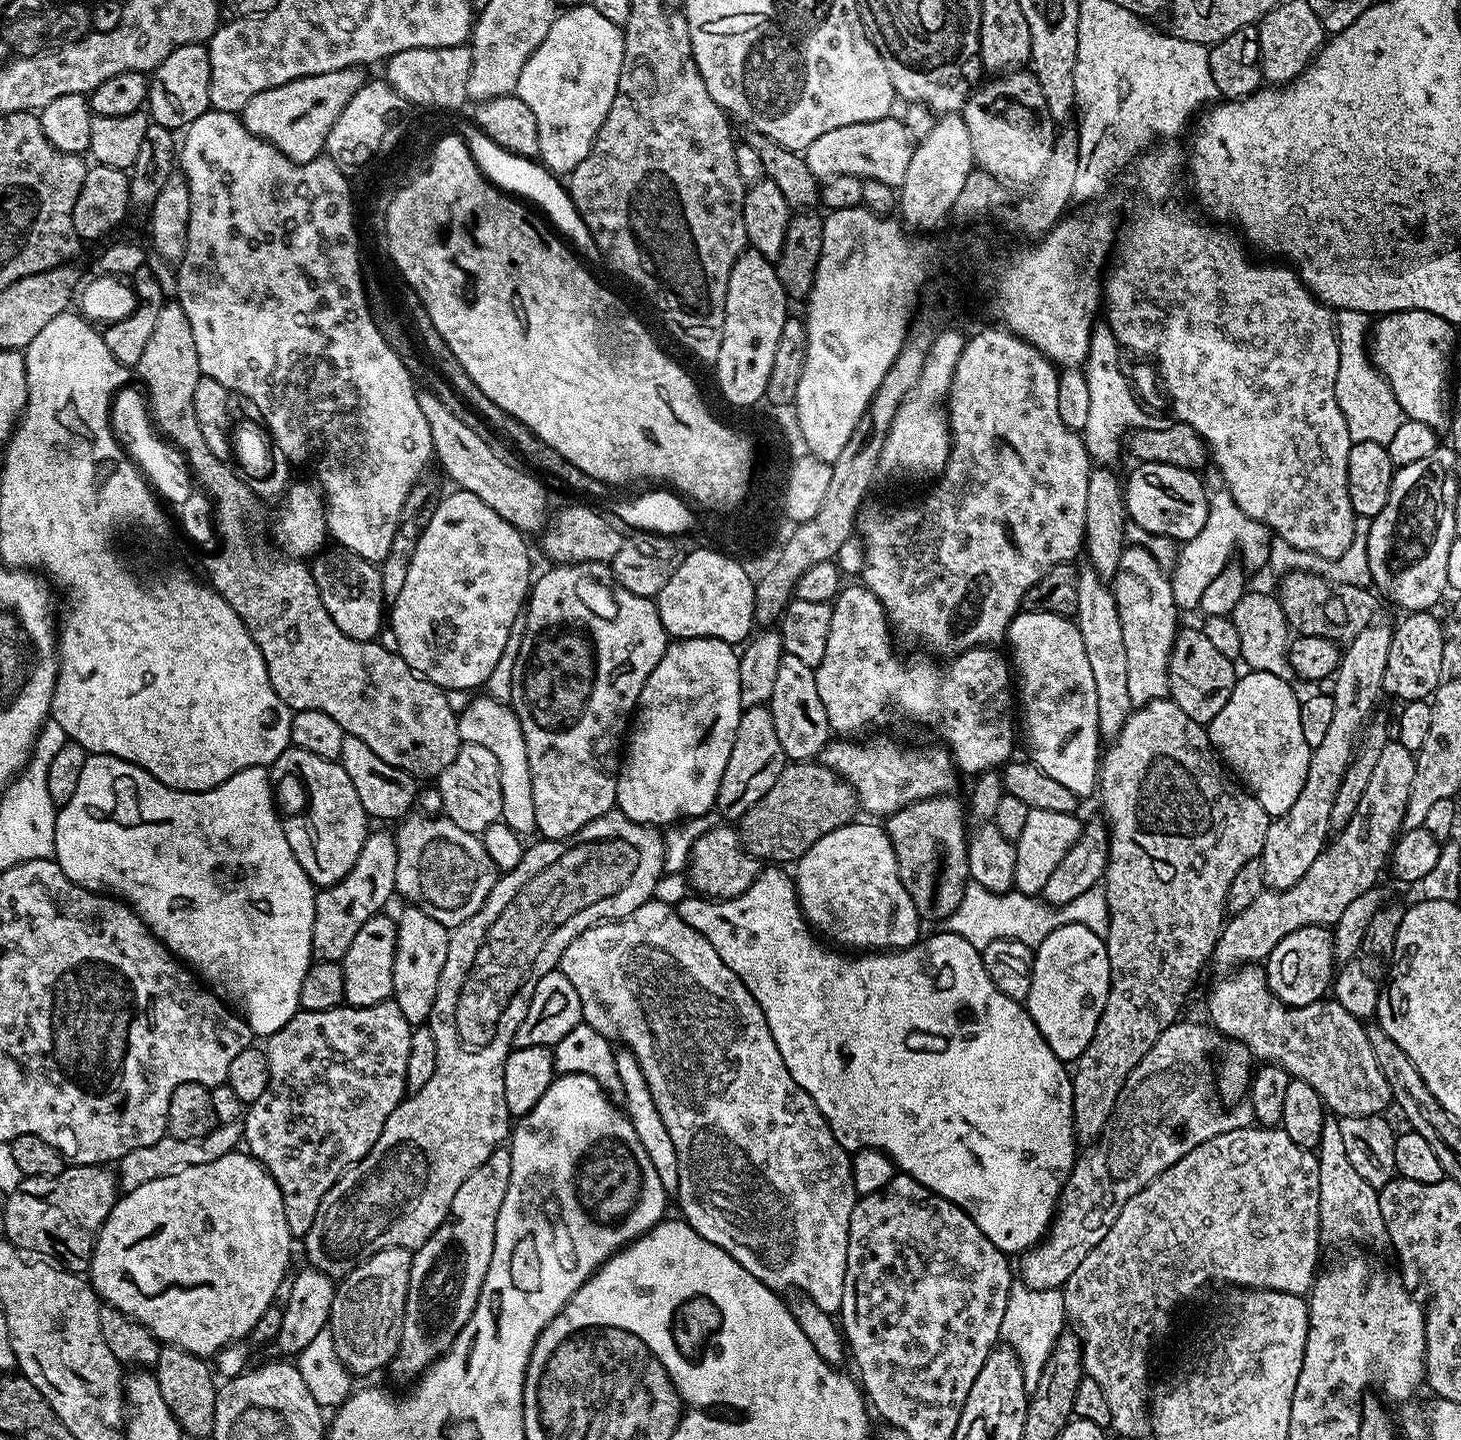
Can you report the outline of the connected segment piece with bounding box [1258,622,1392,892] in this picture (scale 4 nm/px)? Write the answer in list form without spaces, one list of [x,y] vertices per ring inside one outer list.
[[[1374,622],[1369,628],[1362,630],[1362,634],[1358,634],[1358,638],[1351,640],[1343,649],[1340,667],[1334,673],[1330,688],[1330,694],[1334,698],[1334,719],[1330,722],[1326,735],[1322,737],[1322,742],[1318,742],[1318,746],[1312,749],[1306,782],[1298,798],[1294,800],[1294,806],[1290,806],[1288,812],[1275,817],[1268,825],[1266,842],[1258,859],[1262,862],[1264,882],[1269,889],[1281,892],[1294,886],[1298,878],[1302,878],[1302,874],[1306,874],[1306,870],[1314,866],[1314,862],[1329,843],[1330,833],[1333,831],[1330,826],[1330,810],[1334,807],[1338,786],[1342,786],[1342,778],[1352,760],[1358,737],[1366,721],[1373,715],[1372,707],[1384,692],[1386,658],[1390,655],[1392,628],[1380,623]]]

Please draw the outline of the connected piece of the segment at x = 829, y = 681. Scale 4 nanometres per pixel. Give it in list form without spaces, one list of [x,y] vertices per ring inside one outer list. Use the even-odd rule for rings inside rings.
[[[863,583],[841,587],[831,606],[826,654],[814,671],[818,698],[826,706],[833,733],[856,734],[852,732],[882,723],[888,712],[901,712],[908,720],[944,727],[943,743],[961,773],[991,772],[1013,759],[1012,739],[1018,736],[1012,729],[1014,676],[1003,651],[992,646],[971,648],[944,669],[931,664],[936,663],[931,659],[904,665],[892,649],[894,633],[882,602]]]

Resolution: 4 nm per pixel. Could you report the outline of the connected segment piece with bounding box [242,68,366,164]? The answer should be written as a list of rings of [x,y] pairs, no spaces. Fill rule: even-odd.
[[[343,68],[330,74],[291,80],[282,86],[274,86],[262,94],[254,94],[254,98],[250,98],[250,102],[246,102],[242,110],[244,124],[258,138],[269,140],[279,152],[286,154],[286,158],[290,158],[295,164],[305,164],[315,160],[325,151],[330,126],[334,126],[338,114],[346,110],[346,102],[350,102],[350,98],[354,98],[354,94],[358,94],[358,90],[366,83],[366,76],[362,73],[360,68]]]

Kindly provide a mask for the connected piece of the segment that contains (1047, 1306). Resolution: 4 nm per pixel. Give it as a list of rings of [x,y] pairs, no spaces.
[[[1022,1282],[1013,1283],[1006,1298],[1006,1314],[1002,1314],[1000,1340],[1016,1352],[1016,1357],[1022,1366],[1025,1392],[1031,1394],[1038,1386],[1046,1362],[1058,1338],[1064,1335],[1065,1331],[1064,1294],[1061,1289],[1036,1290]]]

